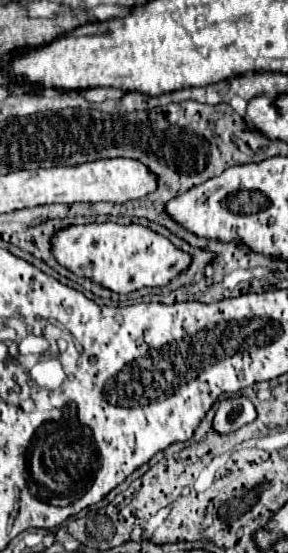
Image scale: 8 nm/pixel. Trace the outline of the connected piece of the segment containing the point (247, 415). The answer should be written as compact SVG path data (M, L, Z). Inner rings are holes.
M231 396L221 400L215 418L213 418L213 430L217 434L231 434L239 430L245 424L251 424L257 418L255 406L245 396Z

